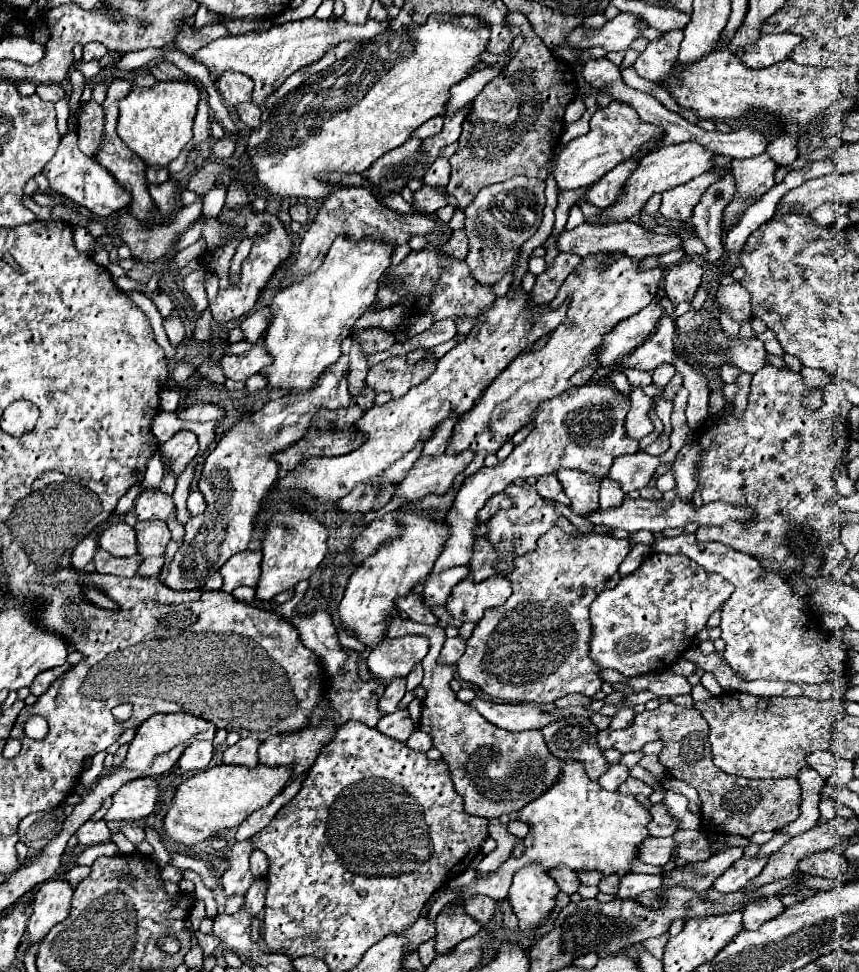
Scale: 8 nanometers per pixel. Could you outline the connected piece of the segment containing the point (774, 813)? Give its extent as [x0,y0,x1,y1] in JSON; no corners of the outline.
[597,702,801,838]

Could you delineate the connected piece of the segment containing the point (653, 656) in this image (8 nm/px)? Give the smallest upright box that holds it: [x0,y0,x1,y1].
[589,554,733,676]

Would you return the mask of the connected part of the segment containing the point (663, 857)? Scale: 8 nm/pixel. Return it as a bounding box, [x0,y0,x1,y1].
[639,836,675,866]

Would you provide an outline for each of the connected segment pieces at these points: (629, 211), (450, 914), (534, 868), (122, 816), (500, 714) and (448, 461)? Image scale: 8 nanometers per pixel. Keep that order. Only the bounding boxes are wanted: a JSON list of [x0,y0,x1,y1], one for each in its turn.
[[599,142,713,224],[435,902,483,954],[509,864,559,930],[105,778,159,822],[471,700,555,732],[393,452,473,504]]

